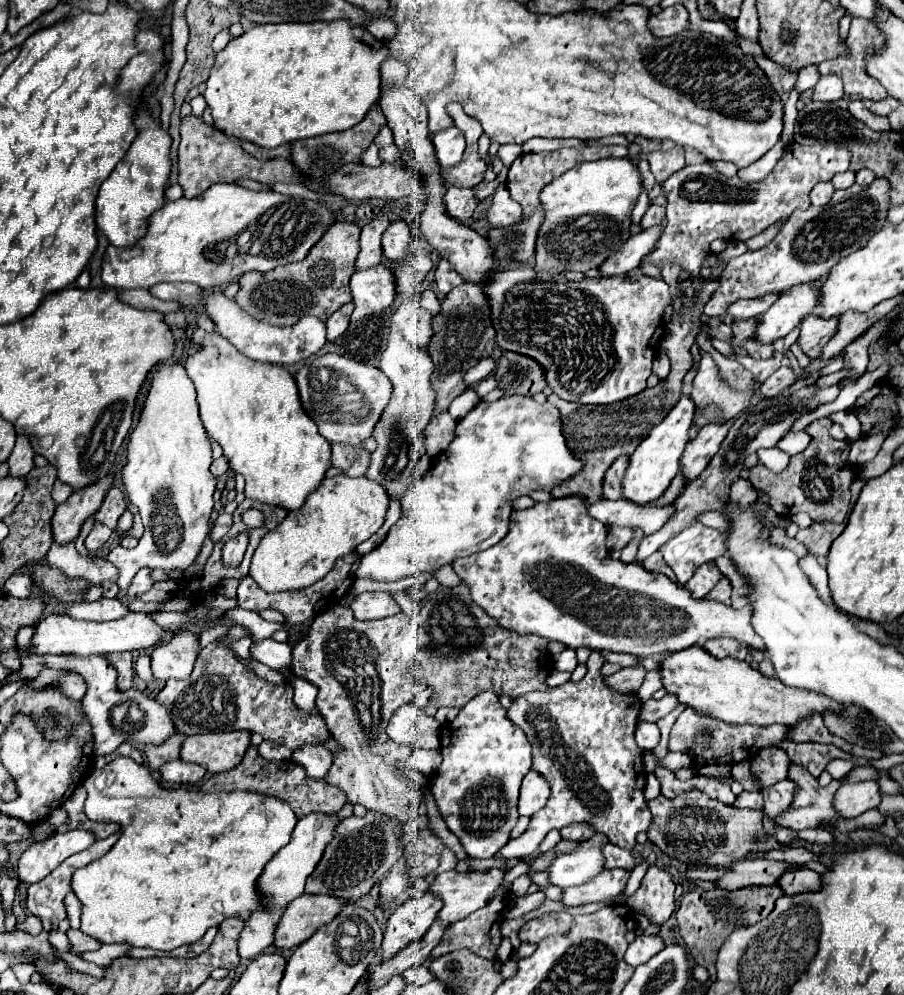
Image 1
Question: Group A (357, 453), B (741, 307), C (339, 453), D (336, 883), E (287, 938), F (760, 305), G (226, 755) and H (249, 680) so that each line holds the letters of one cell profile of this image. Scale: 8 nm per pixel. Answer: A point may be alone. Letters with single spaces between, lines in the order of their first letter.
A C
B F
D
E
G
H

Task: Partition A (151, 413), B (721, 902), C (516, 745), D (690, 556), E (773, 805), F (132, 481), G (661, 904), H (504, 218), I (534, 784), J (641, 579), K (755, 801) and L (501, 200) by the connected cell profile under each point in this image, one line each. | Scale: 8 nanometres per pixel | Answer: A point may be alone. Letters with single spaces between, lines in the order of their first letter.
A F
B
C
D
E
G
H L
I
J
K

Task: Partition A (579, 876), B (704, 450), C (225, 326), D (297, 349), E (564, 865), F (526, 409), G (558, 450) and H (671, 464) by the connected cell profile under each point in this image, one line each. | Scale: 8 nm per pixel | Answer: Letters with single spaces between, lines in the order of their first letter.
A E
B
C D
F G
H

